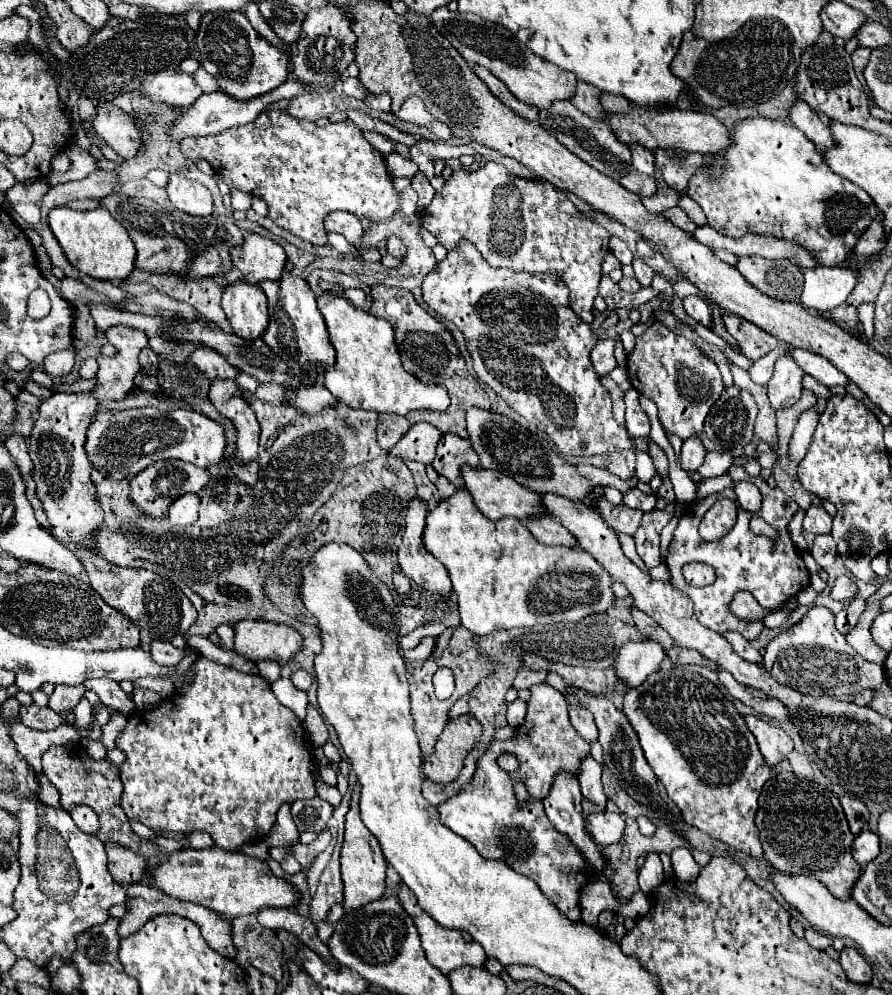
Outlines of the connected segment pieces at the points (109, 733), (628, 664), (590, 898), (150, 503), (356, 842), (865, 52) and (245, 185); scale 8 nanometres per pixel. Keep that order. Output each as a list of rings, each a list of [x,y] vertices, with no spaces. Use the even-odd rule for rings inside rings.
[[[112,716],[112,720],[102,728],[102,738],[100,740],[108,750],[116,748],[116,738],[120,736],[124,726],[126,726],[126,718],[124,716]]]
[[[654,640],[642,642],[626,642],[614,660],[616,676],[622,684],[636,688],[640,686],[652,672],[660,668],[660,662],[666,658],[664,648]]]
[[[598,876],[598,878],[588,882],[588,886],[580,894],[580,906],[582,906],[584,924],[590,924],[596,930],[600,930],[598,914],[606,908],[616,908],[618,906],[616,898],[610,892],[608,880],[604,876]]]
[[[158,460],[152,466],[148,466],[146,470],[138,472],[130,480],[130,498],[148,516],[166,516],[166,508],[170,506],[170,500],[174,500],[174,498],[178,498],[186,492],[198,494],[210,482],[210,478],[212,478],[210,470],[198,468],[194,464],[188,464],[188,462],[182,462],[182,460]]]
[[[360,792],[352,794],[352,804],[346,814],[346,834],[344,834],[344,846],[342,846],[342,880],[344,880],[344,908],[354,910],[362,904],[368,904],[370,900],[378,900],[384,894],[384,880],[386,880],[386,858],[382,856],[378,840],[374,840],[374,834],[358,820],[358,800]]]
[[[858,48],[854,54],[852,54],[852,60],[854,60],[854,70],[858,72],[858,78],[862,80],[862,72],[868,64],[868,58],[870,58],[870,48]]]
[[[270,108],[270,112],[262,112],[250,124],[244,124],[240,128],[228,128],[226,132],[220,132],[214,136],[184,138],[180,146],[184,156],[188,156],[190,160],[194,162],[200,158],[208,160],[210,166],[218,174],[226,176],[240,192],[262,198],[270,208],[270,212],[274,212],[274,214],[268,214],[270,220],[274,220],[284,230],[292,232],[294,236],[310,244],[318,244],[318,246],[328,244],[324,218],[330,212],[344,210],[358,216],[358,220],[368,218],[370,222],[384,222],[384,220],[390,220],[396,210],[400,210],[400,194],[394,190],[392,176],[388,174],[384,156],[368,144],[360,128],[350,120],[340,124],[328,122],[326,126],[316,126],[314,122],[298,120],[284,110]]]

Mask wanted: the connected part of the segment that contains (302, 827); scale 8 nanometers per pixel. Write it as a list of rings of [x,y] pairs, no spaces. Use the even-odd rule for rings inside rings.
[[[320,796],[310,798],[310,800],[296,800],[292,804],[292,818],[294,818],[294,824],[300,832],[324,830],[332,812],[334,812],[332,804],[328,804]]]

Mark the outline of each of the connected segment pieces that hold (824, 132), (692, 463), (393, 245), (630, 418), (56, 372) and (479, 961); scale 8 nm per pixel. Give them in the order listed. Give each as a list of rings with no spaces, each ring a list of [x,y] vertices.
[[[798,100],[794,106],[792,106],[792,112],[790,112],[790,120],[794,122],[794,126],[798,130],[802,130],[820,150],[830,150],[834,148],[834,138],[830,134],[830,124],[832,120],[824,114],[824,112],[818,112],[806,104],[802,104],[802,100]]]
[[[692,436],[692,438],[684,440],[684,444],[682,444],[680,468],[686,470],[686,472],[698,470],[702,466],[702,462],[704,462],[704,456],[706,456],[706,448],[702,446],[698,436]]]
[[[392,236],[388,240],[388,254],[394,256],[394,258],[398,258],[398,260],[402,260],[406,256],[406,246],[396,236]]]
[[[628,390],[624,400],[626,400],[626,430],[628,430],[630,438],[648,436],[650,434],[650,420],[638,404],[638,392]]]
[[[76,348],[72,350],[60,350],[56,354],[50,354],[42,368],[50,374],[50,376],[62,376],[62,374],[68,374],[74,366],[74,354],[76,354]]]
[[[400,886],[398,890],[398,900],[402,902],[402,906],[406,906],[406,912],[414,918],[414,924],[422,936],[422,948],[426,952],[426,958],[430,960],[430,964],[434,964],[438,970],[442,970],[444,974],[450,974],[452,970],[460,968],[460,966],[484,966],[486,962],[486,952],[482,950],[482,946],[478,942],[466,942],[462,938],[462,934],[458,930],[448,930],[448,928],[442,928],[430,914],[426,914],[420,906],[418,906],[418,900],[416,896],[406,888],[406,886]]]

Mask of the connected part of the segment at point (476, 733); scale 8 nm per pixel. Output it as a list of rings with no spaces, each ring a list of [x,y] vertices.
[[[460,716],[456,720],[448,720],[442,732],[442,740],[438,740],[434,756],[424,760],[424,774],[438,784],[450,784],[456,780],[464,766],[464,758],[468,752],[480,742],[482,726],[474,716]]]

